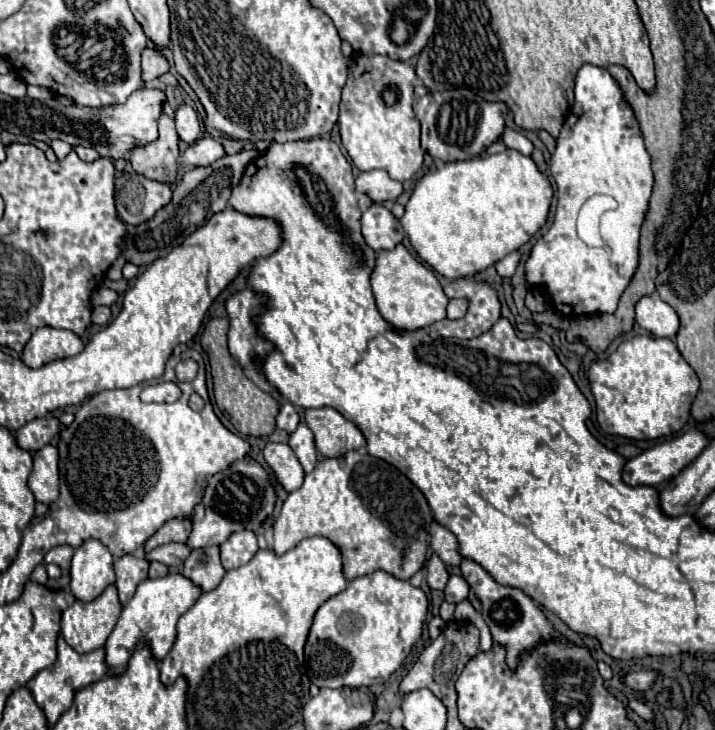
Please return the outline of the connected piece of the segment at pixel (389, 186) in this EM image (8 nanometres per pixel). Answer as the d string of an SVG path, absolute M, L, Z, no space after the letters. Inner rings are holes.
M383 170L361 172L355 180L357 190L365 192L373 202L395 202L403 194L403 184L391 180Z

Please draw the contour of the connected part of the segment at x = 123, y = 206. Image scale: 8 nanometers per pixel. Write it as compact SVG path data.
M125 172L115 180L117 216L131 226L149 222L171 202L171 188L163 182L147 180L135 172Z

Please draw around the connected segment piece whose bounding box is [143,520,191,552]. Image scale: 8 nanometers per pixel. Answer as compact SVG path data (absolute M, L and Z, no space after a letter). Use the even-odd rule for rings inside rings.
M169 520L145 542L143 552L151 552L153 548L169 544L169 542L187 542L189 534L191 534L189 520Z

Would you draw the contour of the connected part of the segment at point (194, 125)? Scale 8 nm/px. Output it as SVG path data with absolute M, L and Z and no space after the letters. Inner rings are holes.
M183 104L175 112L175 124L177 124L177 134L185 144L193 144L199 138L201 126L199 126L199 120L197 120L197 112L191 106Z

